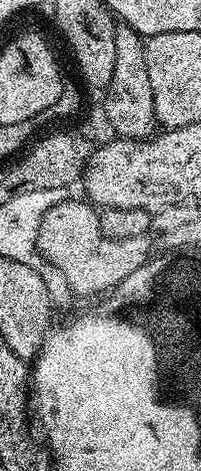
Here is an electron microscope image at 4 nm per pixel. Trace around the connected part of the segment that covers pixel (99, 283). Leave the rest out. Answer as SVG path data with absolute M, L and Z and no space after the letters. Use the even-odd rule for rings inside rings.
M64 199L45 211L39 229L39 251L53 267L66 276L76 298L110 294L122 278L147 263L153 256L150 236L133 235L133 239L109 239L101 231L96 206L86 200Z

